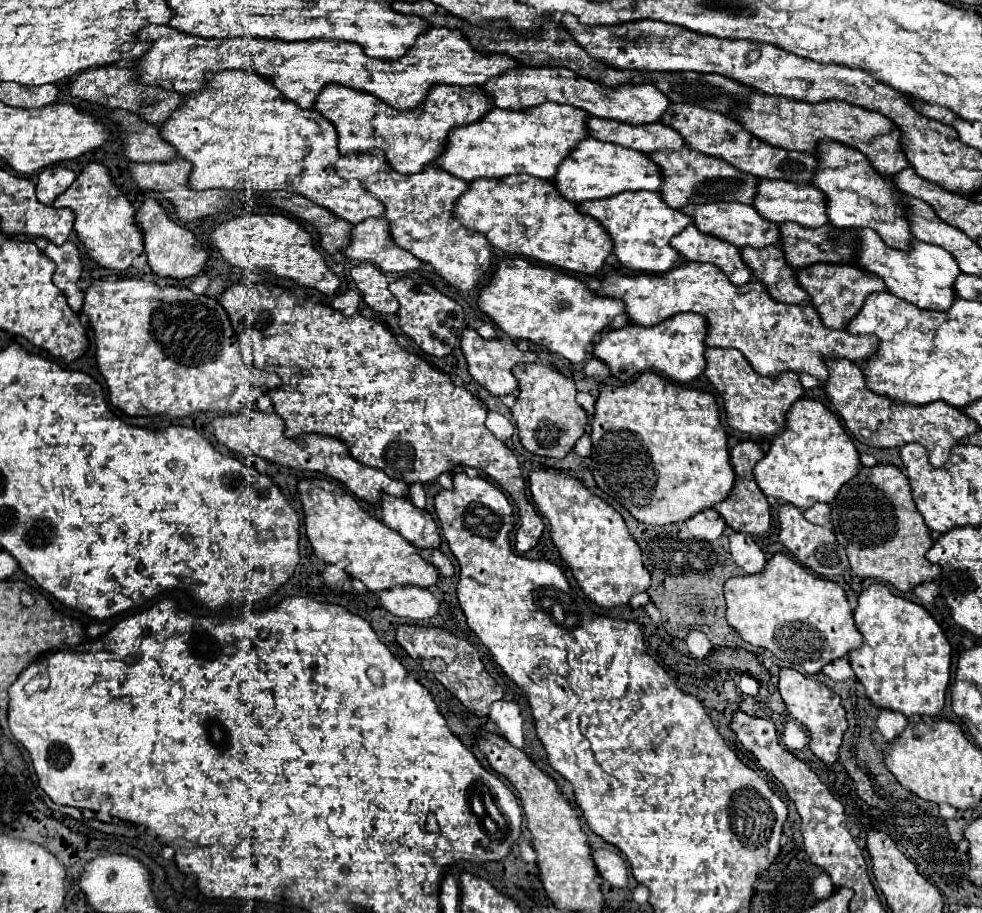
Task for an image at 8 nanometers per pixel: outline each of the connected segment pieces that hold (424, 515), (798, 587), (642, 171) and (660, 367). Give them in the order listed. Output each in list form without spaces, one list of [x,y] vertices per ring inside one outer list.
[[[382,495],[382,523],[398,531],[406,541],[418,549],[438,549],[440,533],[428,511],[414,507],[410,499],[396,499],[392,495]]]
[[[776,553],[760,573],[730,577],[724,583],[724,597],[728,625],[746,643],[798,663],[810,675],[862,645],[862,635],[854,625],[842,587],[816,577],[784,553]]]
[[[592,137],[582,139],[576,143],[576,147],[570,151],[570,155],[558,165],[558,171],[554,175],[554,187],[560,195],[564,195],[572,203],[582,203],[588,199],[604,199],[618,195],[622,191],[658,191],[662,183],[662,175],[658,171],[658,165],[650,161],[646,153],[620,147],[614,143],[596,141]]]
[[[678,313],[652,327],[626,325],[622,329],[608,331],[594,345],[592,353],[604,361],[610,367],[610,373],[620,381],[630,381],[644,371],[656,371],[676,383],[688,383],[696,379],[706,367],[704,337],[706,319],[702,319],[698,313]]]

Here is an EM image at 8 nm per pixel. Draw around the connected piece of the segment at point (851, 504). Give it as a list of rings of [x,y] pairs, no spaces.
[[[894,465],[860,467],[858,475],[852,477],[836,495],[832,503],[832,523],[838,543],[846,549],[852,571],[858,577],[874,577],[894,585],[898,591],[912,591],[916,585],[934,581],[940,575],[940,567],[926,559],[926,551],[932,547],[930,529],[926,527],[920,511],[914,505],[908,479]]]

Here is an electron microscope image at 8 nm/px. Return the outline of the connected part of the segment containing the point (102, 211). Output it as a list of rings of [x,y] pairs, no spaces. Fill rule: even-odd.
[[[100,163],[86,165],[84,171],[72,183],[72,187],[64,191],[52,203],[52,207],[70,209],[74,213],[74,231],[78,233],[78,239],[82,241],[88,257],[104,269],[126,271],[132,261],[144,251],[144,239],[140,227],[134,221],[134,207],[126,199],[126,195],[122,195],[122,191],[114,185],[108,169]]]

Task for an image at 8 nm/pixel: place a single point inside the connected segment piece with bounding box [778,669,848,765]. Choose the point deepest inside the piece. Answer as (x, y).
(811, 703)

